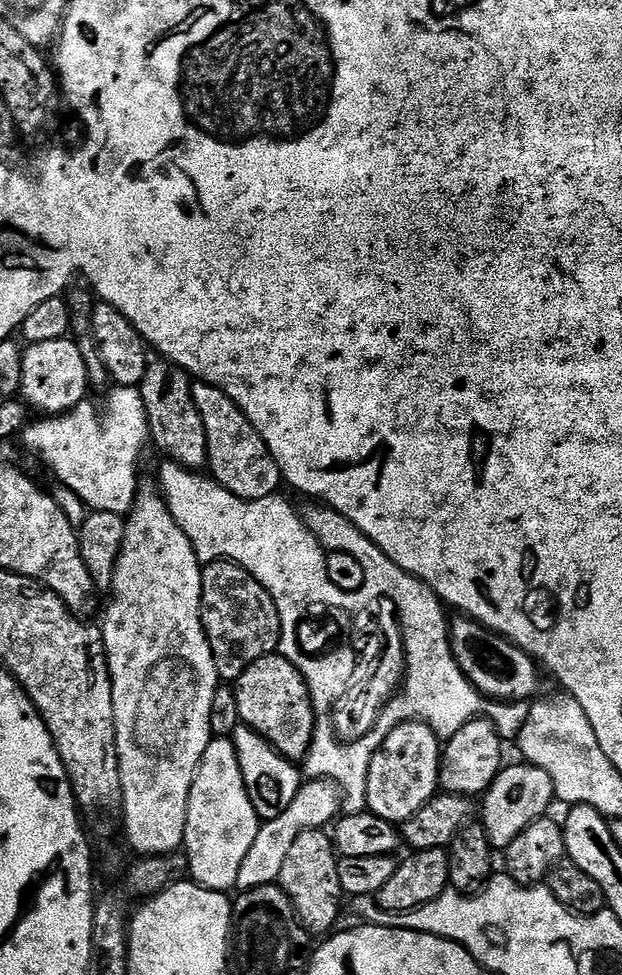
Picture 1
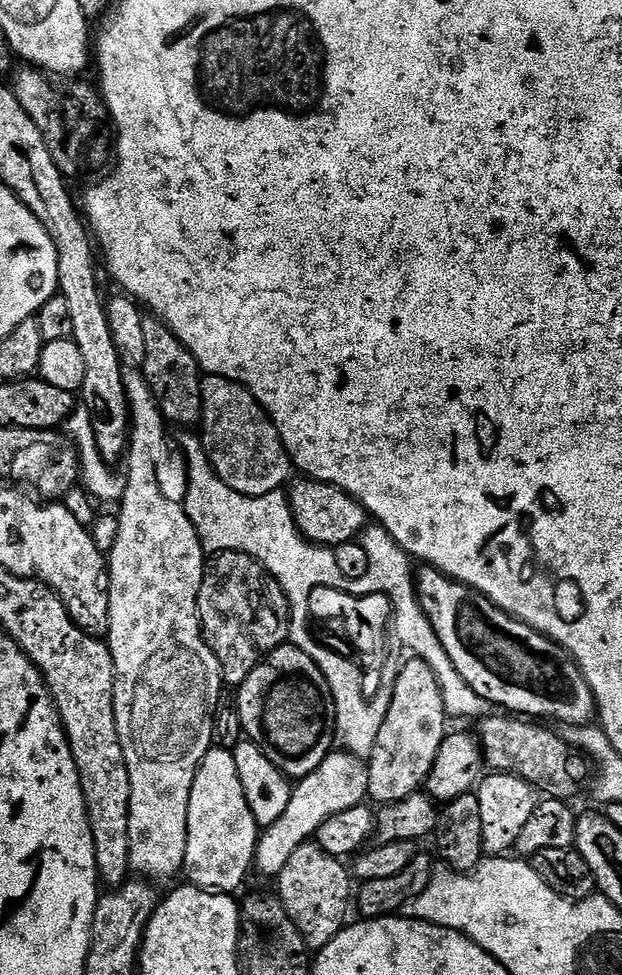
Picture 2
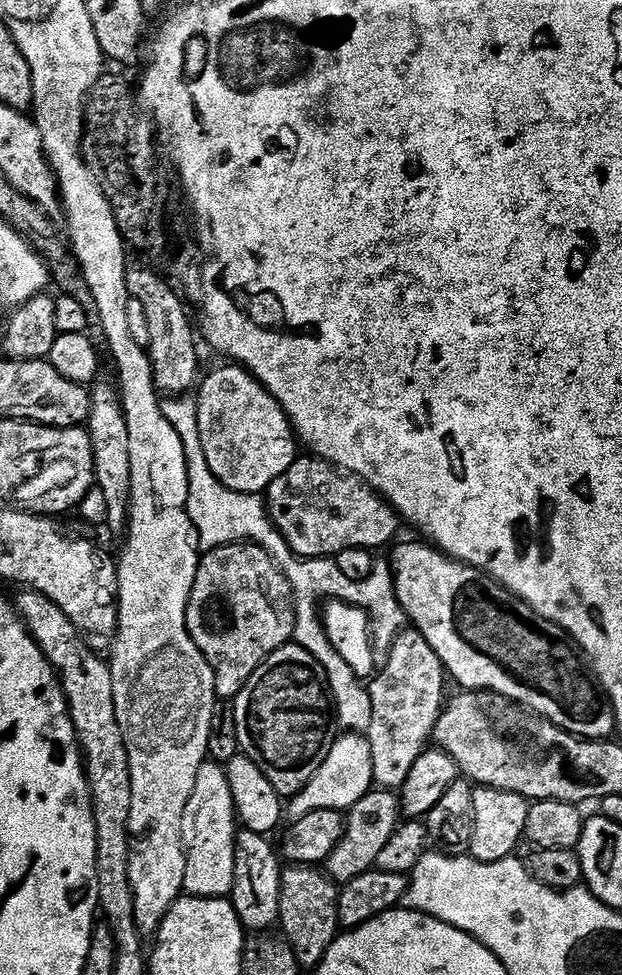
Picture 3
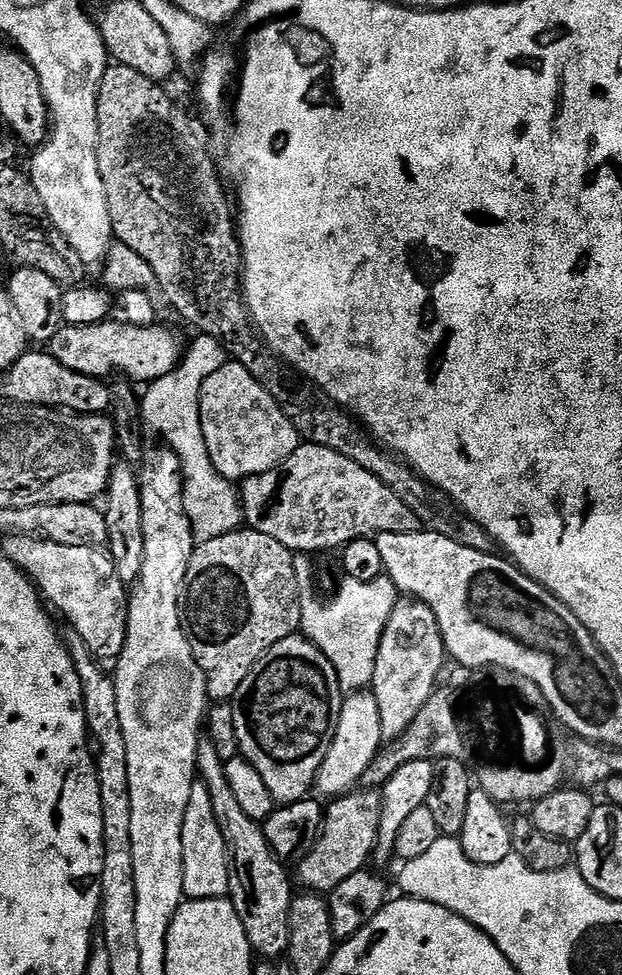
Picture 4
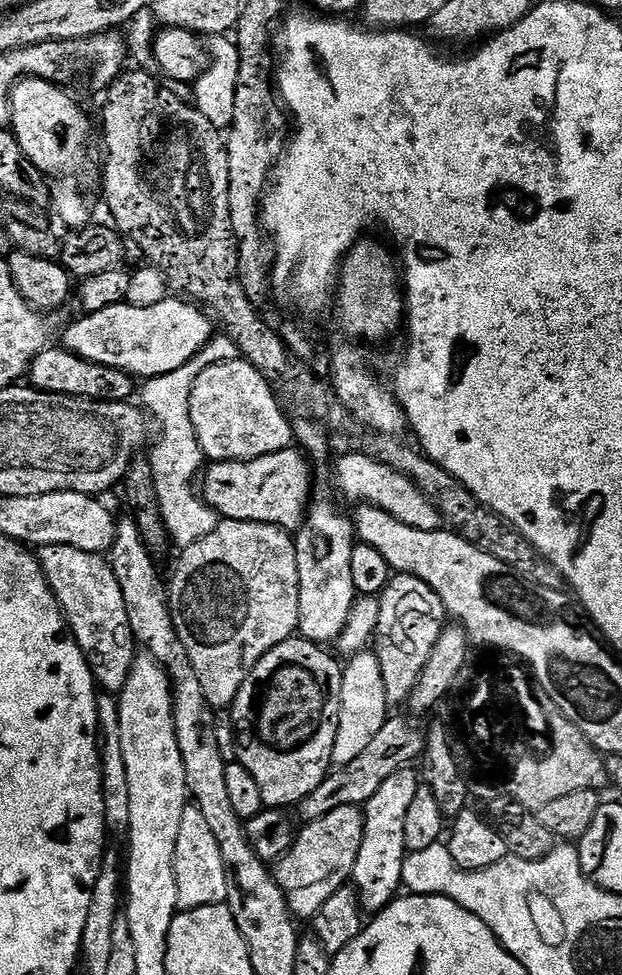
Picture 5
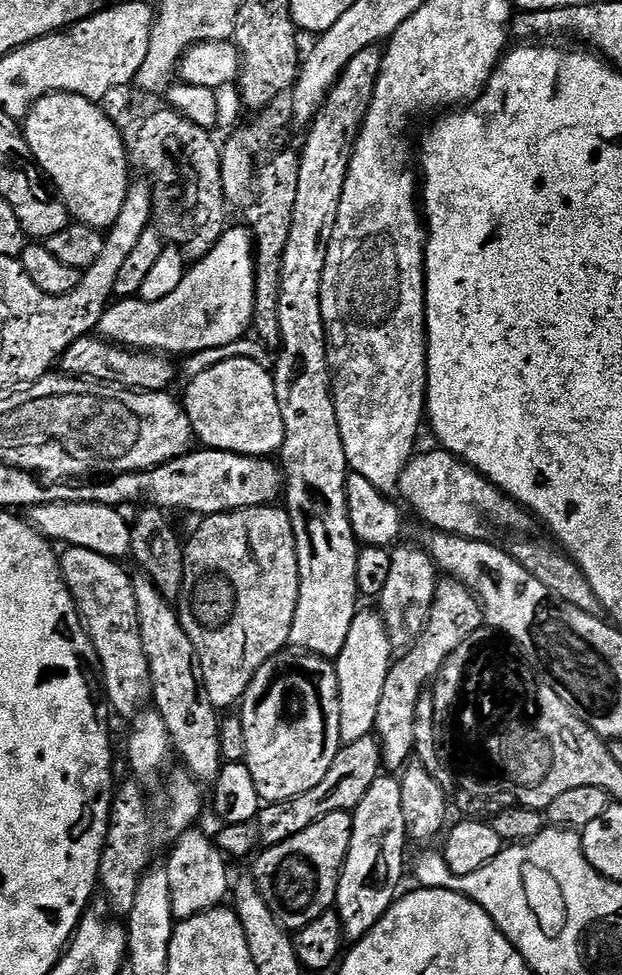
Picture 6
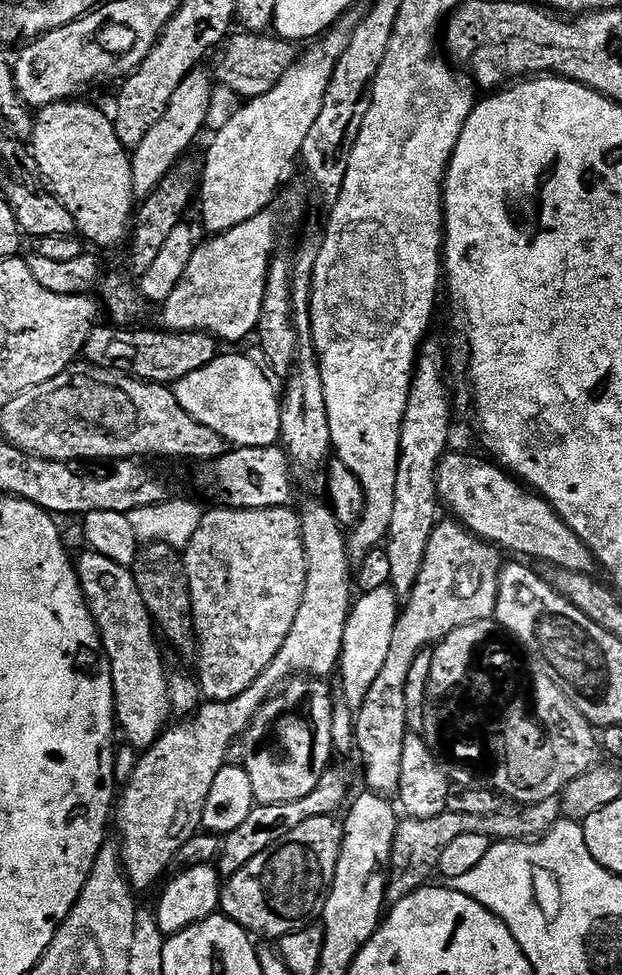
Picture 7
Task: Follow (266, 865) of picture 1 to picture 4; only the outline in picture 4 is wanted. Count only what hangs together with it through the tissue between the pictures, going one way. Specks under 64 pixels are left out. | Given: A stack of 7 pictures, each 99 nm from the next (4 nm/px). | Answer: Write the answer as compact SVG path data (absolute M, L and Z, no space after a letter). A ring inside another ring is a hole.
M355 691L345 699L338 718L338 730L326 758L316 775L315 791L321 797L339 798L361 783L382 747L382 722L378 718L378 702L371 691ZM324 795L324 796L323 796Z

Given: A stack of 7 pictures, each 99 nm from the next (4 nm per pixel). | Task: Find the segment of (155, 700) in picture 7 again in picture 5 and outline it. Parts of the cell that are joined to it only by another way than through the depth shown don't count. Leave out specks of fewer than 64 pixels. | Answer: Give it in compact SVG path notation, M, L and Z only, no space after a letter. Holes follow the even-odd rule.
M61 544L43 545L38 559L64 611L64 619L92 666L97 685L108 694L123 692L138 659L138 645L126 614L122 586L118 586L118 578L114 578L111 563L103 555Z

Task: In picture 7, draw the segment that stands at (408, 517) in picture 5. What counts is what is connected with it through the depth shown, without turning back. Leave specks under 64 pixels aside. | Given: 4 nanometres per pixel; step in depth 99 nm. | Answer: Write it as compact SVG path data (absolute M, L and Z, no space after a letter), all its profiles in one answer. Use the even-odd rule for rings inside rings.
M455 450L445 455L436 474L436 490L443 507L445 504L452 511L449 513L480 539L488 541L505 553L517 552L520 555L517 557L520 558L533 556L536 560L545 560L546 563L553 564L553 569L561 572L599 577L602 569L590 546L586 546L586 542L578 538L578 534L553 510L552 505L543 496L525 487L519 479L509 475L499 463L488 460L483 460L480 456L471 456L468 452L455 452Z

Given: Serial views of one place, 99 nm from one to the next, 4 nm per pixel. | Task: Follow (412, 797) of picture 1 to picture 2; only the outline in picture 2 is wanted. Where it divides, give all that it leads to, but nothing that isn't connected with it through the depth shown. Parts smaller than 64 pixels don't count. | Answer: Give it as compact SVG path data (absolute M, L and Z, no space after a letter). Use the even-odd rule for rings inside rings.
M408 658L404 669L396 676L396 685L393 683L388 698L388 709L385 721L374 742L372 755L366 760L368 770L368 796L377 800L377 805L393 804L410 794L421 791L427 785L428 775L434 766L434 758L438 758L438 746L442 746L446 735L446 713L444 699L438 678L434 670L424 660Z

